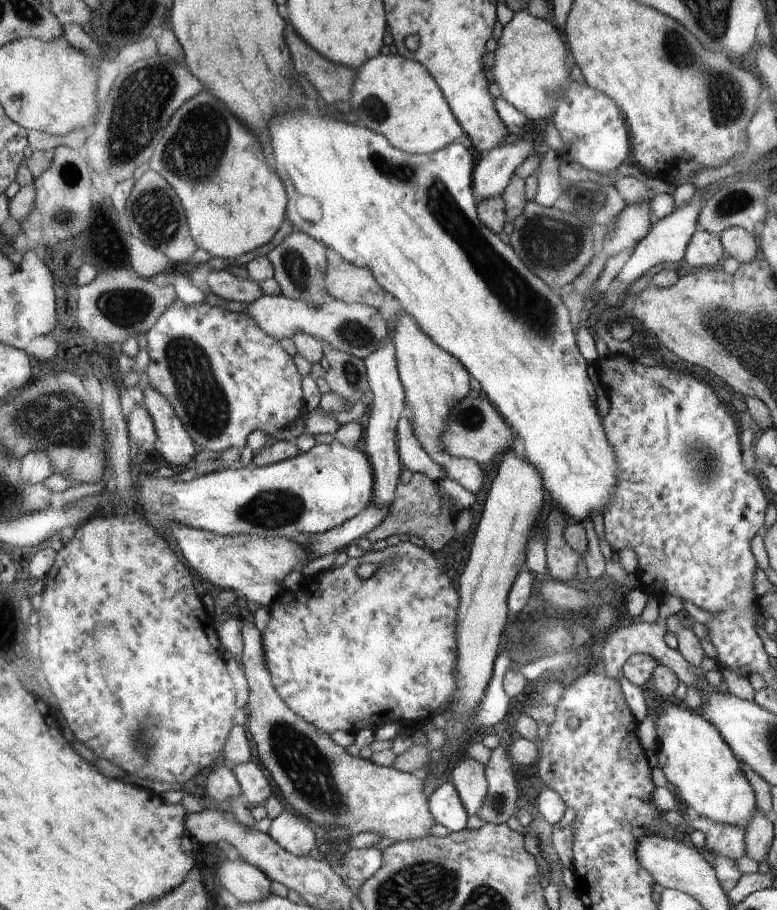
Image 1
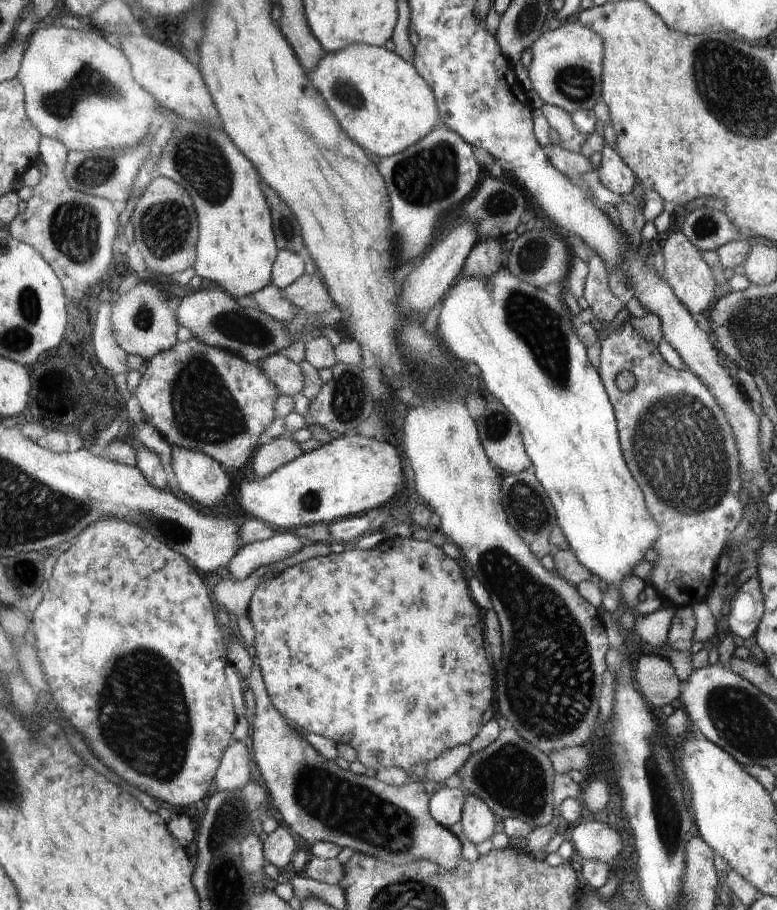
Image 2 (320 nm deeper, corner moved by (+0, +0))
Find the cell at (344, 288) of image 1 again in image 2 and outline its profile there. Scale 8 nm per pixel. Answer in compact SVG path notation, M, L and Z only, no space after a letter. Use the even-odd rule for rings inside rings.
M319 272L313 275L304 273L290 286L280 289L280 292L294 306L304 310L309 317L329 311L335 306Z

